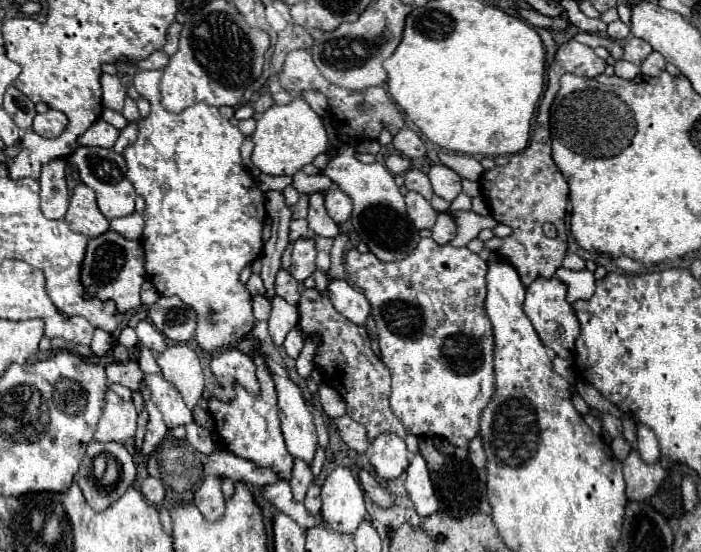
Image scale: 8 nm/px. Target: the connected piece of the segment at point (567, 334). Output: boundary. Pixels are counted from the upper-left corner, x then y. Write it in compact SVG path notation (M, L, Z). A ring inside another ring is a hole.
M538 276L526 288L524 314L534 324L534 330L546 348L550 348L560 358L574 358L574 342L576 342L576 336L580 334L580 324L576 320L572 306L566 302L566 290L568 290L566 284L562 280L558 280L556 276L552 276L552 278Z

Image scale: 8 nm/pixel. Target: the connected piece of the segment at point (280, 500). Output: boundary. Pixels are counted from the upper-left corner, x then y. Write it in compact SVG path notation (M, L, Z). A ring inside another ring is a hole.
M276 480L274 484L268 484L262 488L262 496L266 500L272 500L272 504L278 508L278 512L284 512L288 514L296 524L300 524L300 528L308 530L316 524L322 522L320 516L308 516L308 510L304 508L302 502L298 502L294 496L292 496L292 490L290 490L290 484L286 480Z

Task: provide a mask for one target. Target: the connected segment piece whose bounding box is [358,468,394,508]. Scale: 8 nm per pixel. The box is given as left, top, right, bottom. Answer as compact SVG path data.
M360 470L358 472L358 480L360 480L360 486L364 488L364 492L372 498L372 502L376 502L378 506L382 506L382 508L390 508L394 502L392 502L392 496L388 494L388 490L386 488L382 488L380 484L378 484L378 480L368 472L368 470Z

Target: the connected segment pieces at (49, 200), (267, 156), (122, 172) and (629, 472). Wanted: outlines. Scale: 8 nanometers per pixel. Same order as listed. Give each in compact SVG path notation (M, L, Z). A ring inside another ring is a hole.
M66 158L50 160L42 166L40 174L40 206L42 214L52 220L60 220L68 210L68 184L66 184Z
M294 98L286 106L268 108L258 118L252 140L252 162L262 174L268 176L294 176L298 170L302 170L302 166L310 164L320 152L326 152L328 148L328 136L320 116L302 98Z
M78 146L70 156L70 164L78 168L80 180L90 186L96 192L98 208L106 218L120 218L120 216L130 216L134 212L134 198L136 192L126 178L126 160L122 154L114 152L112 148L90 148L90 146Z
M632 448L632 452L624 460L622 468L624 480L626 483L626 496L628 500L644 500L656 494L660 484L666 480L668 470L658 462L646 464L638 450Z

